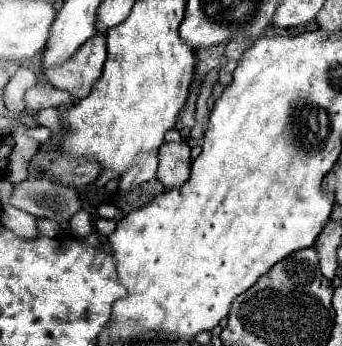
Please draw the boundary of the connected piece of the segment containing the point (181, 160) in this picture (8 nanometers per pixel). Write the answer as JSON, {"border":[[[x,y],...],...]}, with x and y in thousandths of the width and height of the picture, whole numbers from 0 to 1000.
{"border":[[[482,410],[465,428],[465,526],[500,549],[535,538],[558,491],[558,428],[541,410]]]}

